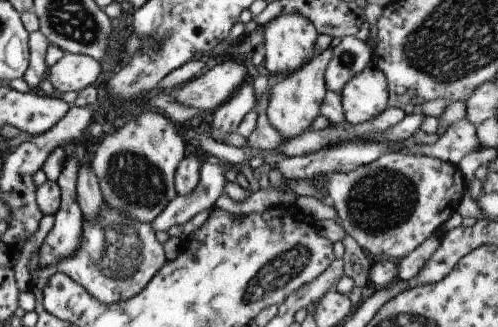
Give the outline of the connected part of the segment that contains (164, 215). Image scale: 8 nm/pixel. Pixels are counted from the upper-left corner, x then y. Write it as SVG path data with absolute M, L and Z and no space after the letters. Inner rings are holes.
M205 161L201 164L198 187L187 196L177 195L168 207L151 223L155 232L168 231L172 226L184 225L198 213L212 210L216 200L224 194L227 184L226 172L230 170L228 162L213 164Z

